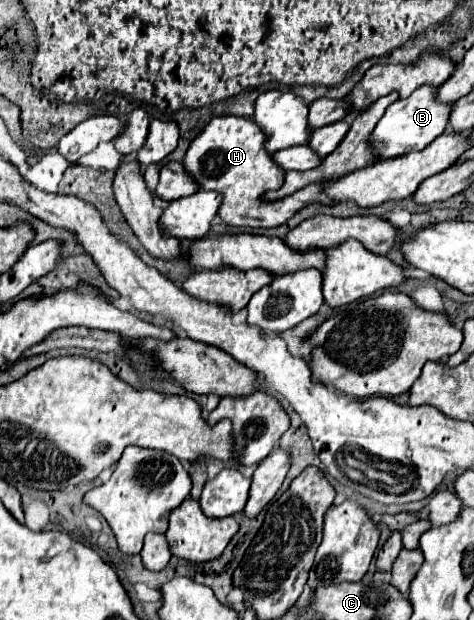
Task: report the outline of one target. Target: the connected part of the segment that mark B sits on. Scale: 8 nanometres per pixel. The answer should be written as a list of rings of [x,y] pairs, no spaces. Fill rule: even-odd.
[[[424,85],[424,87],[416,89],[410,97],[398,99],[396,103],[392,103],[386,109],[384,117],[380,119],[380,123],[376,125],[376,129],[372,133],[372,147],[380,153],[382,159],[400,157],[410,151],[422,151],[432,143],[432,139],[436,139],[438,135],[444,133],[452,107],[450,107],[450,103],[436,101],[436,91],[438,91],[438,87]]]

